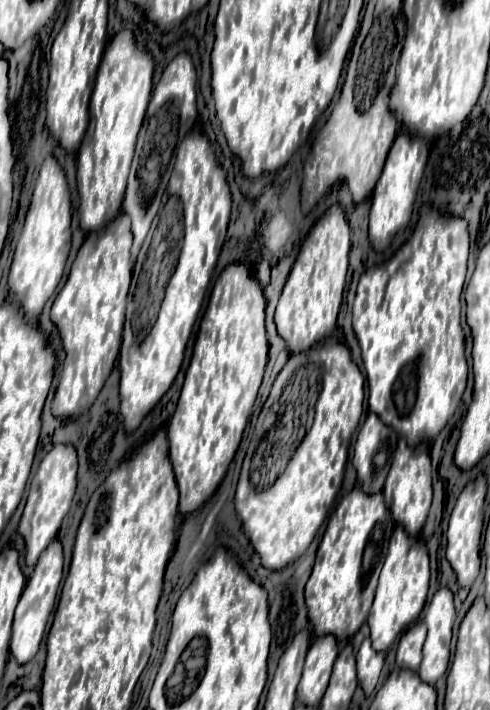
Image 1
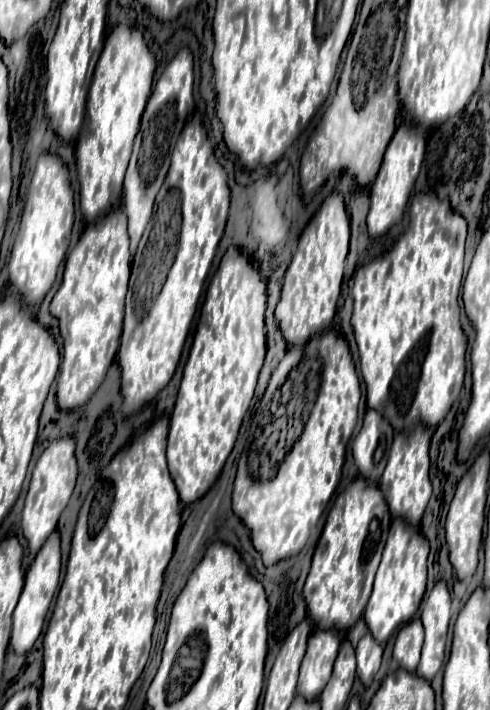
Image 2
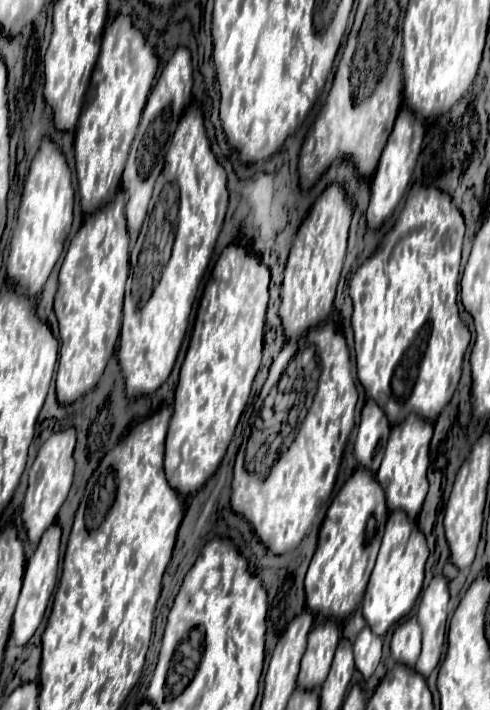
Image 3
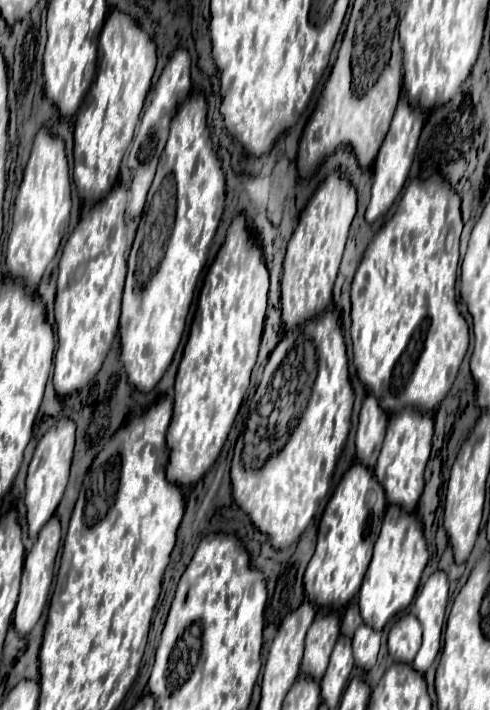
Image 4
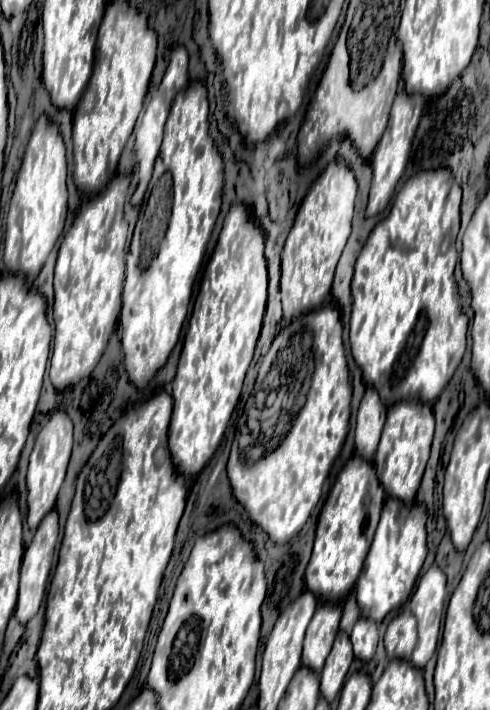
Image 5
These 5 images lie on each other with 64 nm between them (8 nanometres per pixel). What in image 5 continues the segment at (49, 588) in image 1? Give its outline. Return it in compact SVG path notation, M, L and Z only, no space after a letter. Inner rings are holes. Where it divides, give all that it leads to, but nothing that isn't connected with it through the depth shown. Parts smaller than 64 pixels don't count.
M56 510L42 520L38 532L34 534L30 546L24 552L22 572L20 572L16 616L26 624L40 608L46 592L54 546L58 540L58 514Z

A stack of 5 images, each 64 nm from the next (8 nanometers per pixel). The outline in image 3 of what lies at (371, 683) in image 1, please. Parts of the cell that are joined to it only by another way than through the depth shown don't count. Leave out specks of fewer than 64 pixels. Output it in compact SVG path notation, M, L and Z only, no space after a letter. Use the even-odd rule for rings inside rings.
M362 628L354 642L354 660L356 668L362 672L364 678L370 678L370 674L376 670L382 656L382 638L374 636L370 628Z

